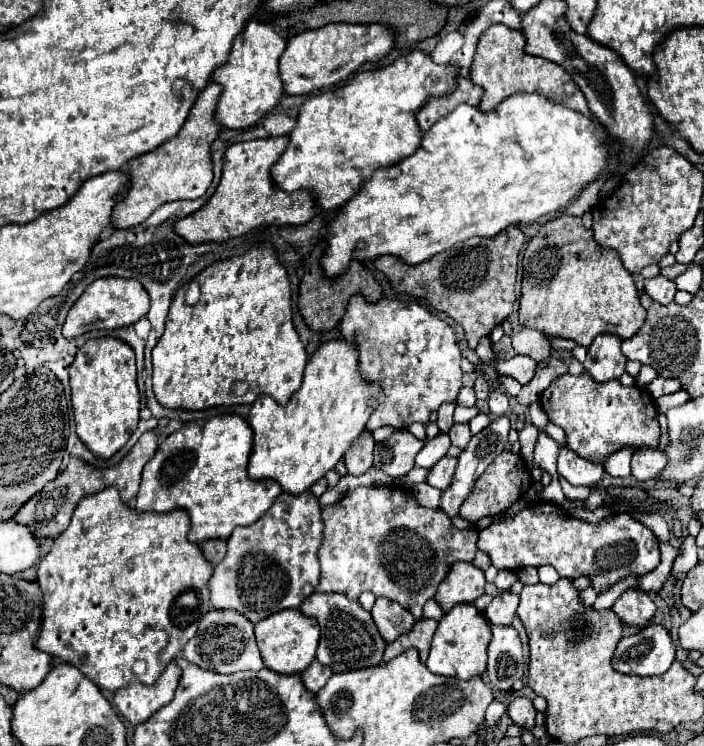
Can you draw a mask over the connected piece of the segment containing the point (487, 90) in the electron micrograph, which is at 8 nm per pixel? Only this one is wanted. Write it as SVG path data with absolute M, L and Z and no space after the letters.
M502 24L490 26L482 34L482 38L478 42L476 56L474 56L474 64L470 68L472 82L484 88L480 110L488 112L488 110L496 108L504 98L508 98L516 92L538 92L538 94L548 96L554 102L560 102L568 108L576 108L578 112L590 116L590 110L586 106L586 98L580 92L580 88L574 84L570 74L562 66L558 66L550 60L534 58L534 56L526 54L524 44L526 44L526 38L520 30L512 30Z

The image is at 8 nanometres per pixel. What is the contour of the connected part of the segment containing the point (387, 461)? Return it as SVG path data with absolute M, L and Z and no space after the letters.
M398 430L388 440L376 444L374 466L392 478L404 476L414 468L414 458L420 452L422 442L406 430Z

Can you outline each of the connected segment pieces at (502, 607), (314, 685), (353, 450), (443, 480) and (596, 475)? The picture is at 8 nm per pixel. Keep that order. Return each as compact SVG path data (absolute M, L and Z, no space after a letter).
M504 590L494 596L490 606L484 610L484 616L488 618L490 624L500 624L500 626L510 626L512 618L518 608L518 594Z
M314 660L310 664L310 668L306 668L306 672L302 672L302 680L304 680L306 688L314 694L322 690L322 686L328 682L330 676L332 676L330 668L326 668L324 664L318 664L318 660Z
M362 432L362 436L358 436L358 440L354 440L344 454L348 474L350 476L364 474L372 466L372 452L374 452L374 438L370 432Z
M444 456L442 460L438 460L438 462L432 466L426 482L428 482L430 486L438 488L438 490L446 490L446 488L450 486L450 480L454 478L454 468L456 468L456 464L458 464L456 458L446 458L446 456Z
M562 448L558 456L558 474L564 476L570 484L578 486L594 486L600 482L604 468L600 464L594 464L570 448Z

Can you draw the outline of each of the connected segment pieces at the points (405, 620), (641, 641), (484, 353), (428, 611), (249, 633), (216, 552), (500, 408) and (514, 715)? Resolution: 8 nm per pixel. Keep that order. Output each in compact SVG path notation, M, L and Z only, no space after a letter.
M376 598L376 604L372 608L372 620L386 642L396 640L414 624L412 614L388 598Z
M648 624L638 634L620 640L612 666L618 672L636 676L664 674L674 662L674 642L670 632L660 624Z
M488 336L483 337L476 348L477 355L484 360L484 362L494 362L493 351L491 349L491 340Z
M430 598L428 602L426 602L426 606L424 606L424 616L426 618L434 618L434 620L440 620L442 618L442 606L434 600L434 598Z
M210 610L200 626L196 636L184 646L182 656L200 666L202 670L212 670L218 674L234 674L240 670L260 670L264 668L262 664L262 656L258 652L256 640L254 640L254 624L250 624L246 620L246 616L234 612L234 610L226 610L226 612L218 612L218 610Z
M216 538L216 540L206 540L206 542L202 542L200 546L202 546L202 552L204 552L206 560L208 560L212 566L216 566L216 564L224 558L224 554L226 554L226 540L220 540L220 538Z
M492 390L488 396L488 406L490 406L492 416L504 416L508 408L508 394L502 390Z
M516 698L508 706L508 716L514 720L514 724L524 726L524 728L534 728L534 718L536 718L536 708L530 698Z

